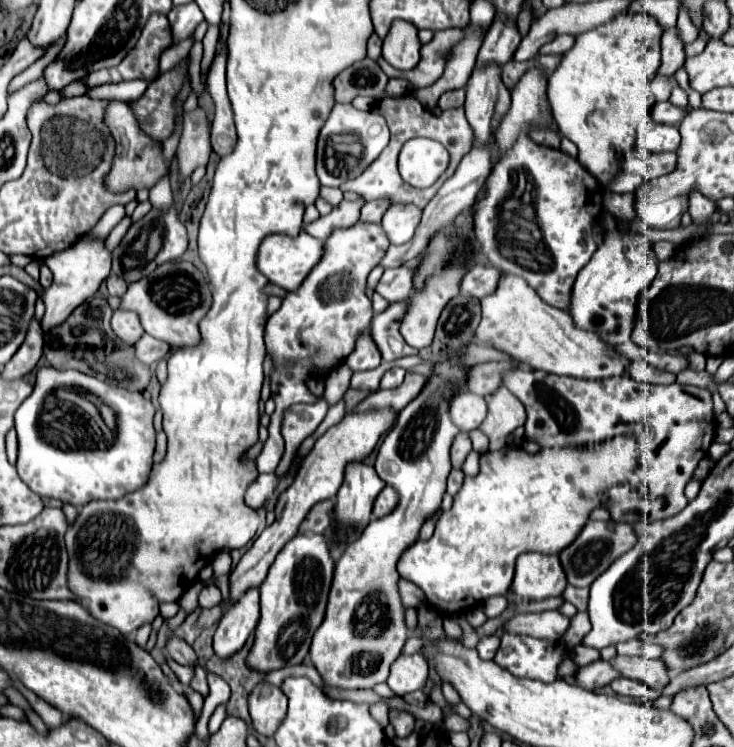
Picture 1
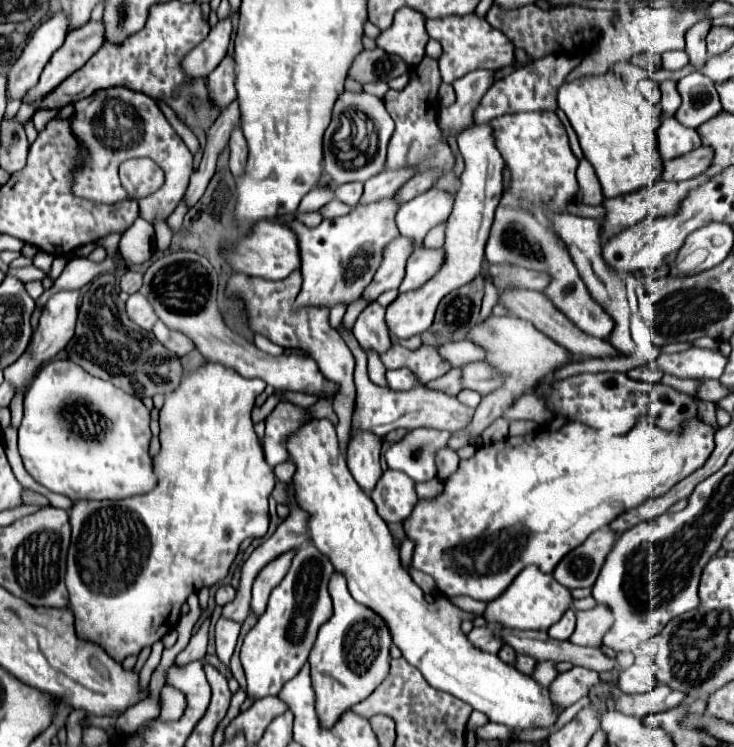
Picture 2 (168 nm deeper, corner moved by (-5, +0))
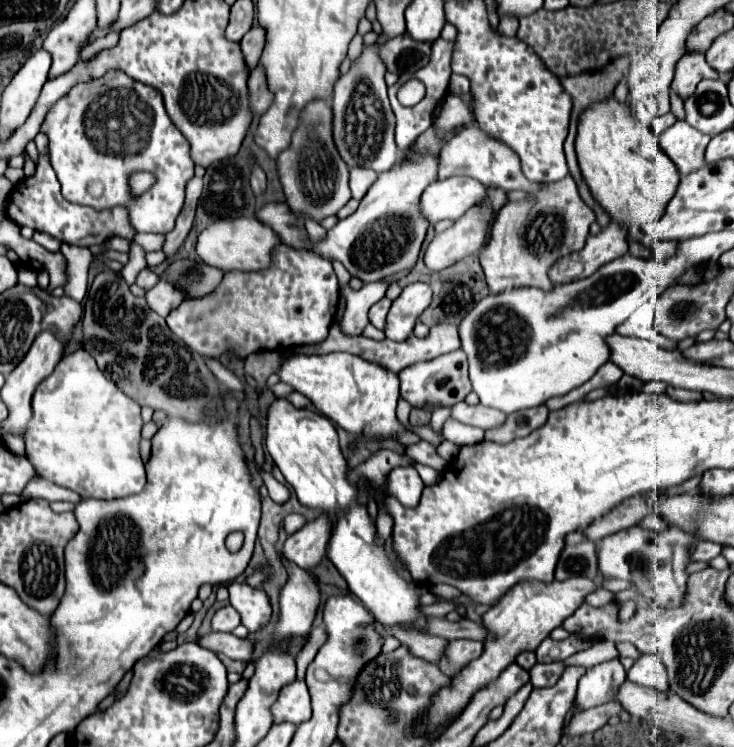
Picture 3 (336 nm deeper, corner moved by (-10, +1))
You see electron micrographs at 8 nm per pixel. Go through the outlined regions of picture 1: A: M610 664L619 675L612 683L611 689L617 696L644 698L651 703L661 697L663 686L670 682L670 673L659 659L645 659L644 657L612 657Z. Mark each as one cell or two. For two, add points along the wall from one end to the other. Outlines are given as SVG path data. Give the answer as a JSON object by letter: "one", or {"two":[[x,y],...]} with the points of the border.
{"A":{"two":[[624,677],[638,678],[652,689],[660,690]]}}

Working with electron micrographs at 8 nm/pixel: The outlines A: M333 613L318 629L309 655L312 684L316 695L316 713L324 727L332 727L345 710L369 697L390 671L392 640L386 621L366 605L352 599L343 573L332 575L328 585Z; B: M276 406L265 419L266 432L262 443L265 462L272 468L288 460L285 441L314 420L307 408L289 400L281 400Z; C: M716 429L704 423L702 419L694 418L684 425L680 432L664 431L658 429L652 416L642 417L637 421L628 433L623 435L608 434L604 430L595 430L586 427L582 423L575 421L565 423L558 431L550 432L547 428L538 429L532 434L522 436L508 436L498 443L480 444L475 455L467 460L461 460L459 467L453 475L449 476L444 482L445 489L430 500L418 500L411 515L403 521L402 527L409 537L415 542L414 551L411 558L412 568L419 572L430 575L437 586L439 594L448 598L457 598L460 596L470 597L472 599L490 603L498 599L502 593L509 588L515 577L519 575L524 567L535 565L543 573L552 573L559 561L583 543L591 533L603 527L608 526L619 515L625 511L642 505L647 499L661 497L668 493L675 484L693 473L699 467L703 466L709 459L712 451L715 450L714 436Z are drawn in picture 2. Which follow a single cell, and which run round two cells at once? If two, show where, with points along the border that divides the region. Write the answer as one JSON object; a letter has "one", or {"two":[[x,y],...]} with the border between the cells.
{"A":"one","B":"one","C":"one"}

